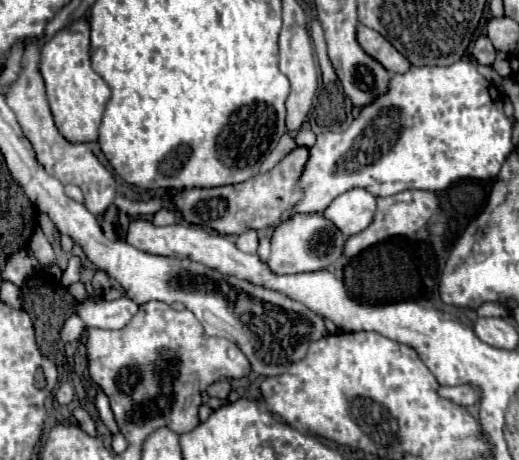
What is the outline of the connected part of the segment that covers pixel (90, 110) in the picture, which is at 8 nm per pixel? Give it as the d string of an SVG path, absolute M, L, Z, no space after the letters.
M86 20L72 22L42 46L40 74L46 82L50 110L60 134L70 142L96 140L110 88L90 66L90 24Z

